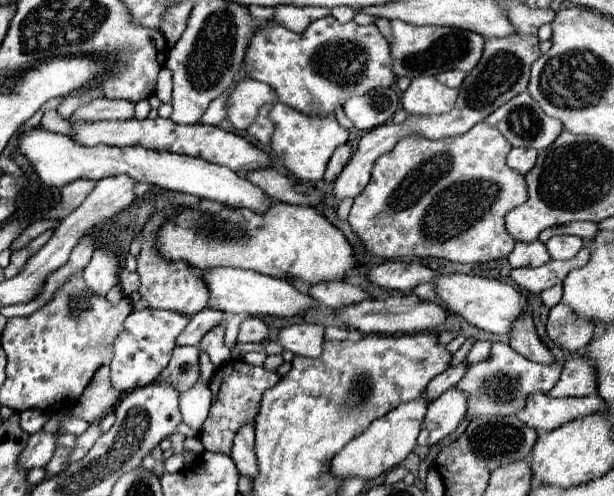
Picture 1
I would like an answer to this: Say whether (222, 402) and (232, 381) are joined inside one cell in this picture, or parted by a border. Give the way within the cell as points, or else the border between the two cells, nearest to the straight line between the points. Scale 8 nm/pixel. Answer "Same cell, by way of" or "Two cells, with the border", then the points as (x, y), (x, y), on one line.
Same cell, by way of (228, 392)

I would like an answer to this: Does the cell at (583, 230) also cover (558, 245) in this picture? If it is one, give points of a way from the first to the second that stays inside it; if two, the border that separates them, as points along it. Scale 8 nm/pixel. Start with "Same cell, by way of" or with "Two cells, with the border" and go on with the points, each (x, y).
Two cells, with the border (546, 243), (553, 236), (556, 235), (573, 235), (582, 238), (586, 244)

